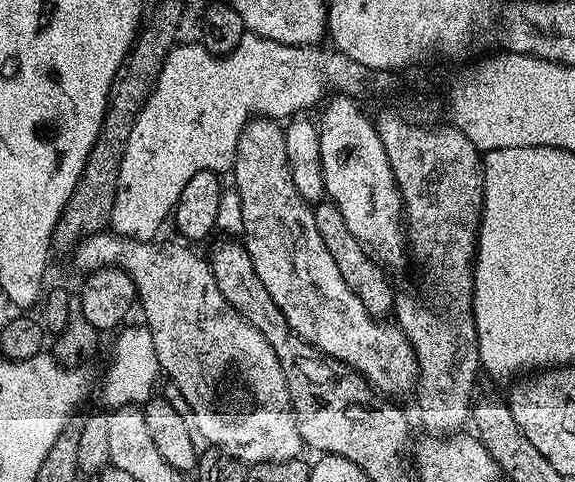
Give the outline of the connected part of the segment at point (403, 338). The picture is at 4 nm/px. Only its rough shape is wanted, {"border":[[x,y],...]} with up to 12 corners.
{"border":[[251,118],[232,176],[256,277],[303,341],[383,397],[418,382],[393,322],[340,277],[288,167]]}

